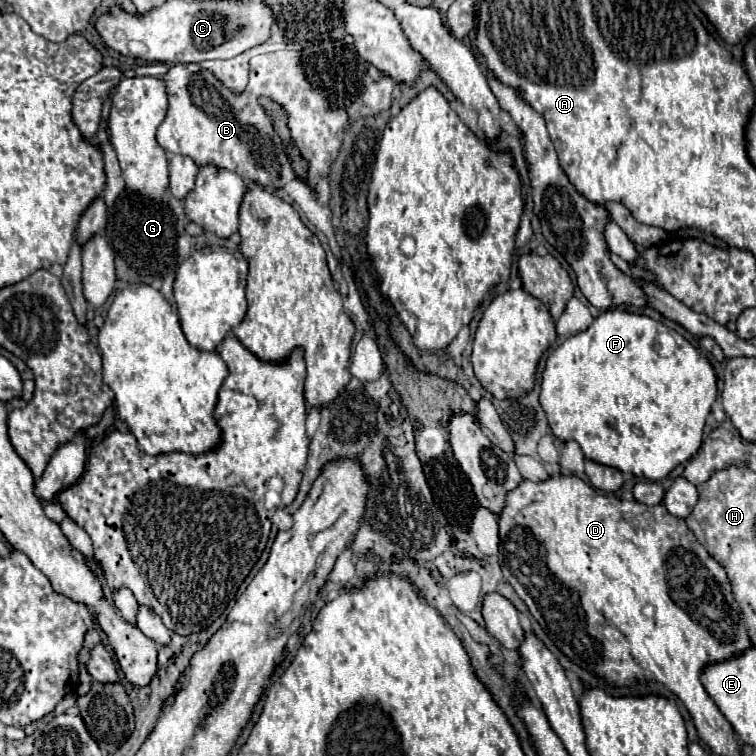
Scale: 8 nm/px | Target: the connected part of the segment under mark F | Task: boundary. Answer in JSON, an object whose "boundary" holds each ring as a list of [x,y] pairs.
{"boundary":[[[620,309],[604,311],[586,331],[568,337],[552,351],[546,361],[540,393],[550,429],[560,441],[574,439],[588,459],[650,481],[664,479],[676,465],[688,461],[700,449],[706,417],[718,395],[712,363],[680,333],[674,331],[673,338],[670,332],[660,333],[660,329],[662,323],[648,315]]]}

